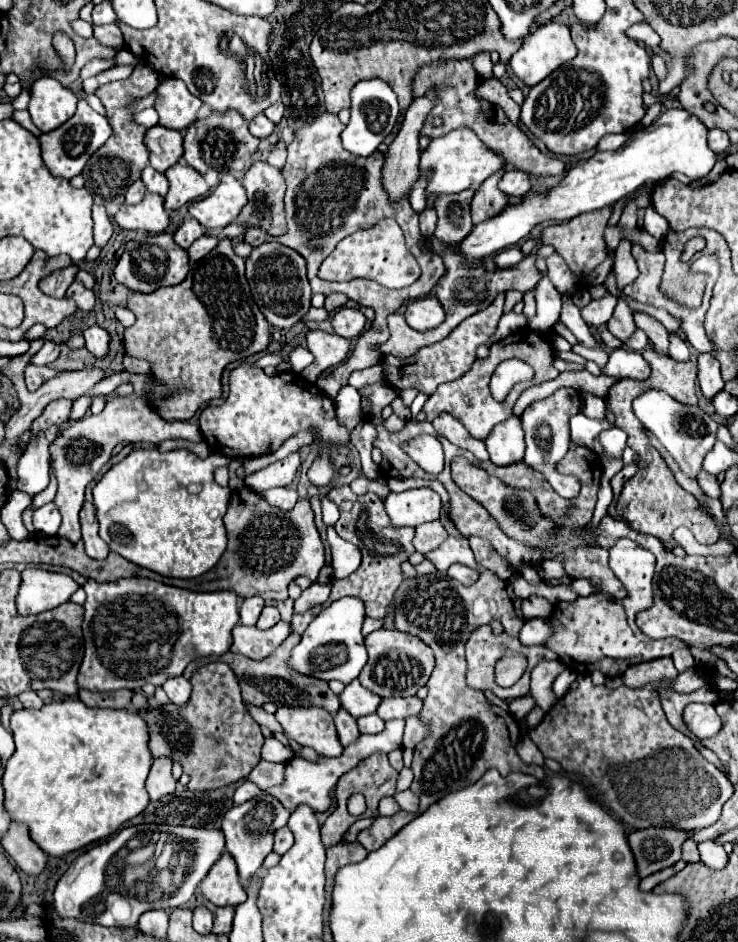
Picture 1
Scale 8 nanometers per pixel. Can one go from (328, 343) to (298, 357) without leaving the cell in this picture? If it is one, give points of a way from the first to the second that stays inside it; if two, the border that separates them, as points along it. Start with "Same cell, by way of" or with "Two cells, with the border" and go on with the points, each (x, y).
Two cells, with the border (300, 375), (300, 373), (307, 366), (309, 366), (309, 364), (312, 364), (314, 362), (314, 356), (312, 355), (312, 352), (305, 345)

